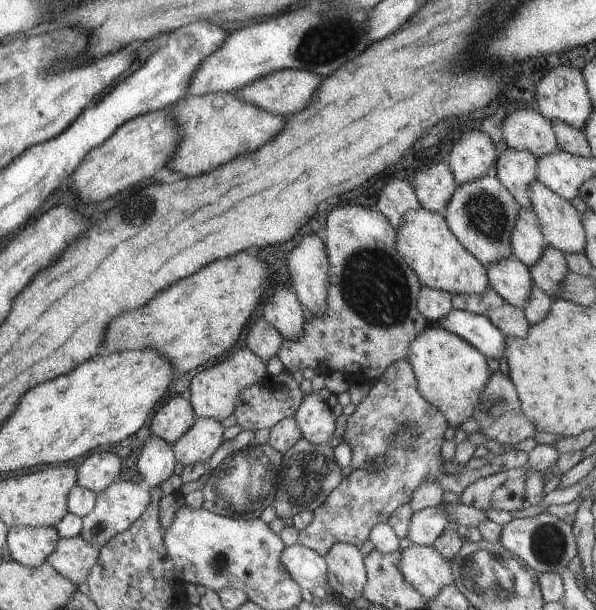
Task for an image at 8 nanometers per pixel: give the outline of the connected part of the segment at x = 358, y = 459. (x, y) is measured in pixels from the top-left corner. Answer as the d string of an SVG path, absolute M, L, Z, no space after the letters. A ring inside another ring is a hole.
M405 358L391 363L375 381L370 383L367 395L346 419L342 440L352 450L352 457L348 464L350 466L349 475L343 477L325 497L325 500L315 510L312 510L311 522L303 530L298 531L297 543L324 558L329 548L338 542L349 543L359 548L364 540L369 539L371 530L377 524L385 523L399 505L409 502L411 493L423 481L437 481L440 486L444 486L446 490L458 495L470 482L478 478L523 467L527 464L527 452L511 449L510 451L505 450L504 454L488 458L488 462L480 469L469 470L462 466L454 475L445 476L445 473L441 472L439 448L443 442L443 430L447 428L447 423L442 411L435 408L435 405L428 402L418 391L417 378L414 376L410 361ZM379 455L386 456L385 465L379 471L369 472L367 470L368 462Z

